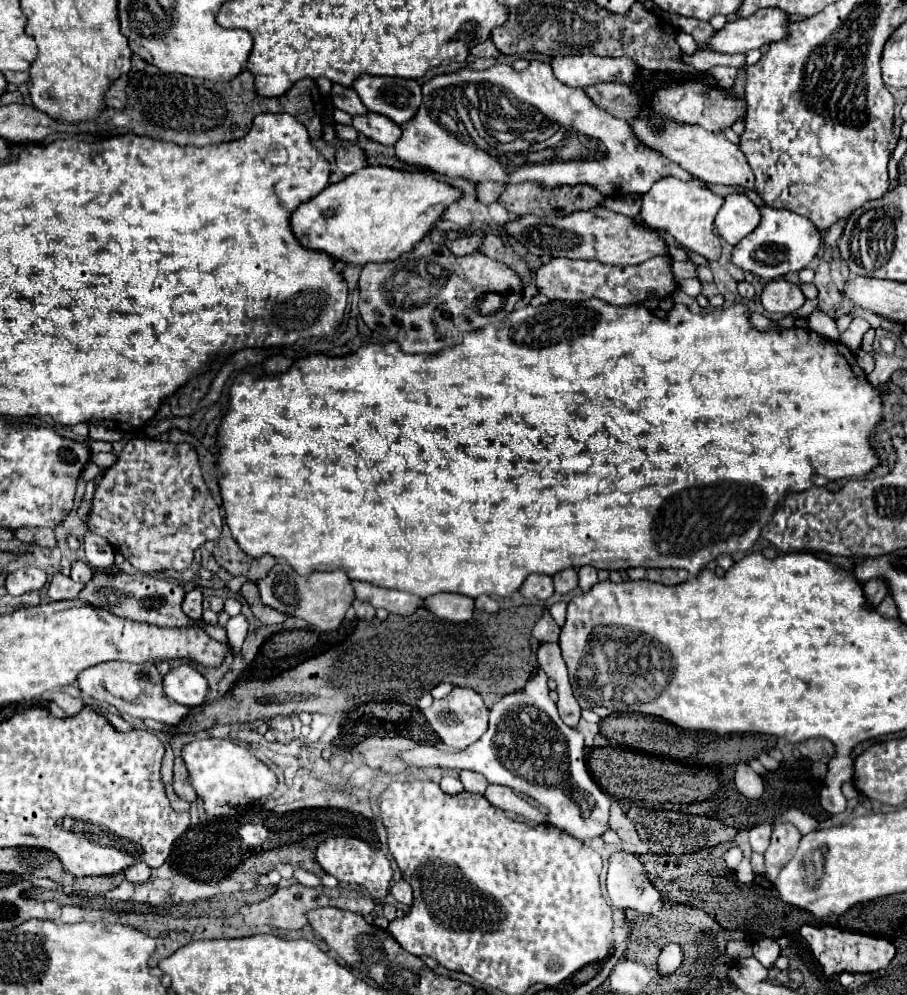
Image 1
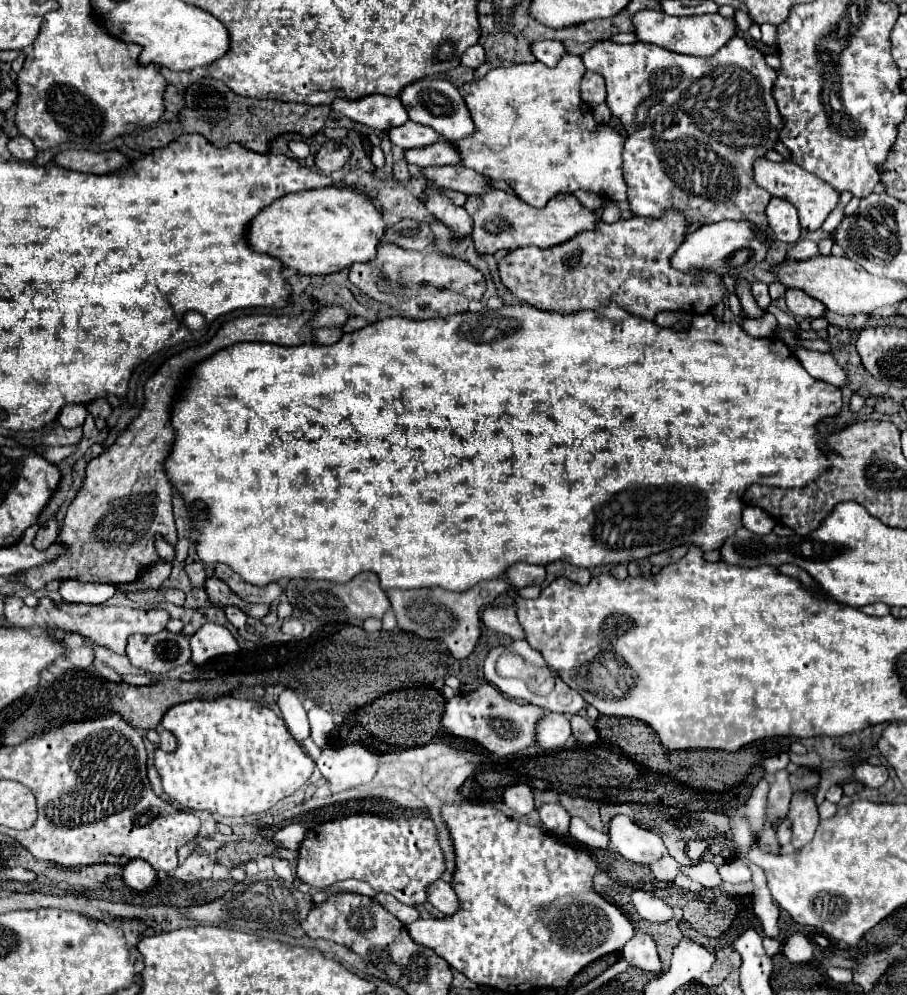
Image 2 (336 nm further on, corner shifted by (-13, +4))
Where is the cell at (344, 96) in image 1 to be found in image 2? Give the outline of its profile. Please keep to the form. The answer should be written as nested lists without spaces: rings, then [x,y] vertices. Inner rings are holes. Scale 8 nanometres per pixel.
[[[363,97],[357,101],[337,99],[331,109],[379,131],[399,127],[409,119],[407,109],[399,97]]]

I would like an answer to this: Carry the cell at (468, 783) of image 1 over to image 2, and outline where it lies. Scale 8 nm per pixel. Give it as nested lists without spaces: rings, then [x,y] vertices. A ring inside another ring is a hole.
[[[513,785],[507,787],[503,793],[503,801],[509,809],[513,809],[519,815],[529,815],[535,805],[533,805],[533,789],[529,785]]]

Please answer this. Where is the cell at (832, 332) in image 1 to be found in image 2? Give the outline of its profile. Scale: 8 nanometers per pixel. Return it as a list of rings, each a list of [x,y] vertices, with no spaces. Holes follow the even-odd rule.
[[[773,197],[767,205],[767,219],[775,239],[785,243],[795,243],[799,239],[801,235],[799,215],[797,215],[797,209],[789,201],[781,197]]]

